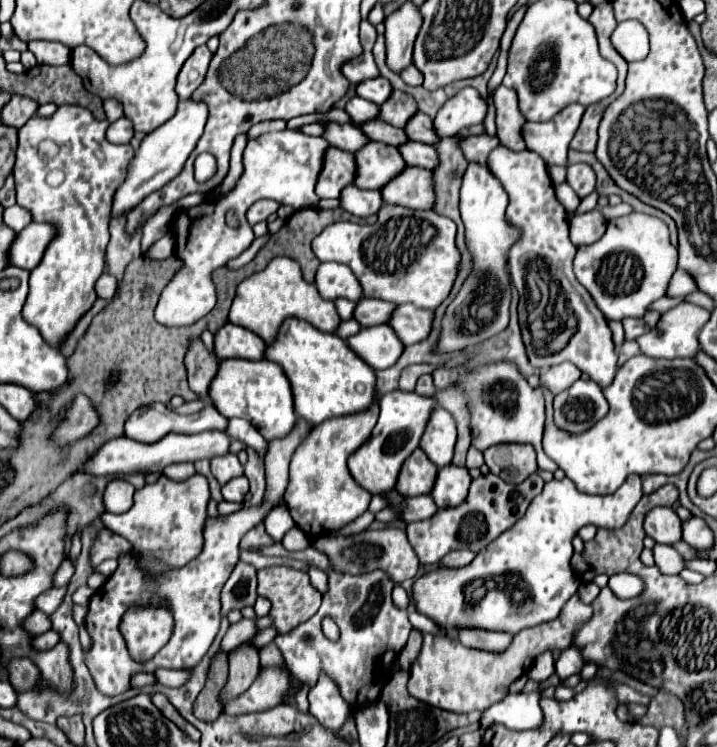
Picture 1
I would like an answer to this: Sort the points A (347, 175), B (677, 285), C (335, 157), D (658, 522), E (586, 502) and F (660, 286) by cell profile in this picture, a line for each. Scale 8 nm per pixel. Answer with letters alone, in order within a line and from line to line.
A C
B
D
E
F

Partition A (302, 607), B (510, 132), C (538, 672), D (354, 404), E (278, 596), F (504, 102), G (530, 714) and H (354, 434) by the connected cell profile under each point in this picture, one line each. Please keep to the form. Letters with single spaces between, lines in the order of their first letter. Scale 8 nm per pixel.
A E
B F
C
D
G
H

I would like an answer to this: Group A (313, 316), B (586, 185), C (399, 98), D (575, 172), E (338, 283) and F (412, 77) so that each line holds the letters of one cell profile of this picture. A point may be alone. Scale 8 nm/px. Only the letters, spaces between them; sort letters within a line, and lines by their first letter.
A
B D
C
E
F

